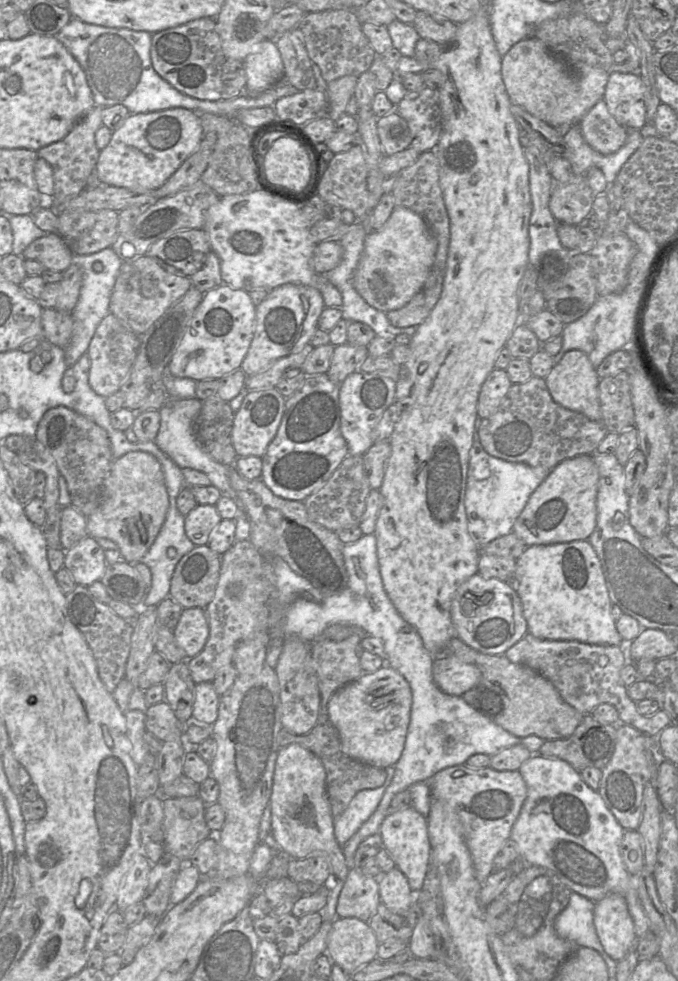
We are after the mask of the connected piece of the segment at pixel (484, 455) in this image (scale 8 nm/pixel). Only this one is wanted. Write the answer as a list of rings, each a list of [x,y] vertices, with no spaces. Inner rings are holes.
[[[474,427],[473,443],[470,449],[468,465],[468,477],[465,493],[465,510],[468,520],[468,532],[476,545],[483,547],[494,539],[511,533],[513,531],[513,525],[516,519],[526,506],[530,496],[544,481],[550,471],[550,469],[541,466],[532,467],[524,463],[510,462],[491,456],[484,450],[480,442],[480,436],[477,433],[477,429]],[[480,461],[486,462],[490,469],[490,476],[484,480],[477,480],[474,477],[474,468]]]

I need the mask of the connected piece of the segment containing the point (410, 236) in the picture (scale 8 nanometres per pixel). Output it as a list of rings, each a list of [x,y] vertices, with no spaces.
[[[396,206],[381,229],[367,233],[353,285],[373,308],[384,313],[400,309],[424,288],[437,248],[438,241],[426,220],[408,208]]]

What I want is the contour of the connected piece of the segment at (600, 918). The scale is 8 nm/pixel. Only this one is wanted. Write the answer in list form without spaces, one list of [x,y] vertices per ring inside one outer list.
[[[610,893],[595,902],[594,925],[605,952],[614,961],[620,961],[634,949],[638,938],[621,894]]]

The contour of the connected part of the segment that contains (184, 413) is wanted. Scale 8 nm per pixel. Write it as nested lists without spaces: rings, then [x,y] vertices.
[[[166,370],[161,382],[169,397],[165,405],[159,410],[160,428],[154,442],[181,469],[191,468],[205,473],[211,481],[211,485],[218,488],[222,495],[237,501],[236,493],[229,480],[229,468],[231,466],[215,461],[202,448],[196,437],[196,421],[202,406],[202,401],[195,397],[197,381],[191,378],[174,377],[169,370]]]

